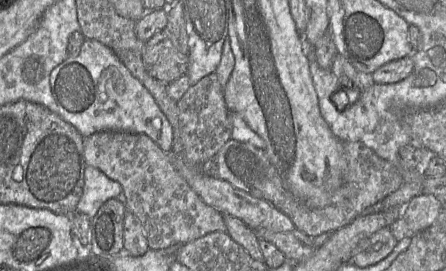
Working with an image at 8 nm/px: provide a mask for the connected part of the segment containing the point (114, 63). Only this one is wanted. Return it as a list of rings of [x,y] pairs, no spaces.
[[[86,39],[77,56],[69,56],[50,74],[51,92],[58,106],[58,115],[74,126],[87,138],[99,131],[121,131],[145,134],[165,153],[170,153],[173,143],[172,126],[153,96],[135,78],[119,57],[106,45],[94,39]]]

